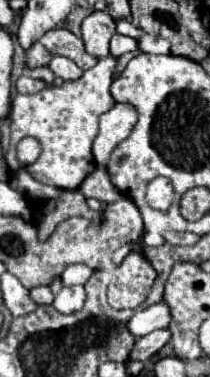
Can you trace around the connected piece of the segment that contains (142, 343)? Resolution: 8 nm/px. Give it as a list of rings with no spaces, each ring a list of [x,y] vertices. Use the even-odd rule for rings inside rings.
[[[157,329],[153,333],[147,333],[143,337],[137,339],[133,353],[129,355],[129,359],[137,359],[137,361],[145,361],[149,357],[153,357],[155,353],[161,351],[161,347],[171,339],[171,331],[169,329]]]

